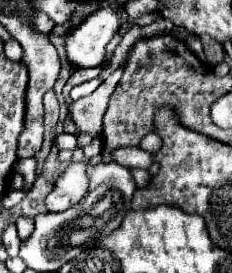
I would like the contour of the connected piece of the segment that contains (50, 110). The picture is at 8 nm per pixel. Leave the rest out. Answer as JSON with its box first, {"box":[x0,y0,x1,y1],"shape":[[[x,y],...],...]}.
{"box":[35,90,59,174],"shape":[[[49,90],[43,98],[43,104],[45,104],[45,148],[35,156],[37,164],[39,164],[39,170],[37,174],[41,174],[41,168],[43,168],[43,162],[47,158],[47,154],[51,152],[51,140],[55,136],[55,128],[57,128],[57,118],[59,118],[59,102],[57,102],[57,96],[53,90]]]}

